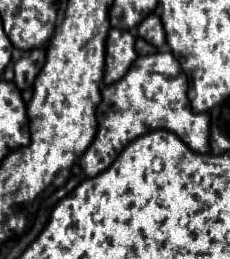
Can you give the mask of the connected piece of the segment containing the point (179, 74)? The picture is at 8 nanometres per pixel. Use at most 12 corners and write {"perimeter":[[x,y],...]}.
{"perimeter":[[172,53],[138,57],[102,89],[98,133],[80,159],[94,177],[140,135],[176,133],[210,153]]}

